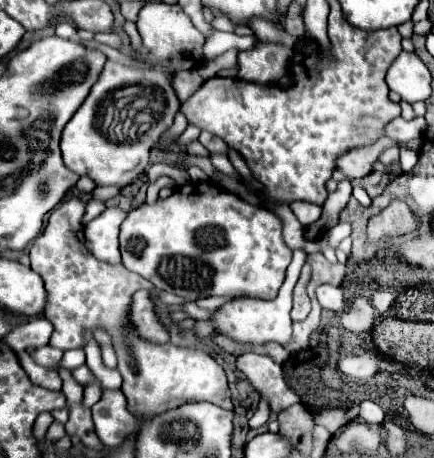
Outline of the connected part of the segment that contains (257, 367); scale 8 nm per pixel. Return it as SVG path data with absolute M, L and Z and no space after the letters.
M244 353L236 357L236 369L262 397L268 399L270 411L280 413L282 409L300 401L300 397L286 385L282 367L276 365L270 357L258 353Z

